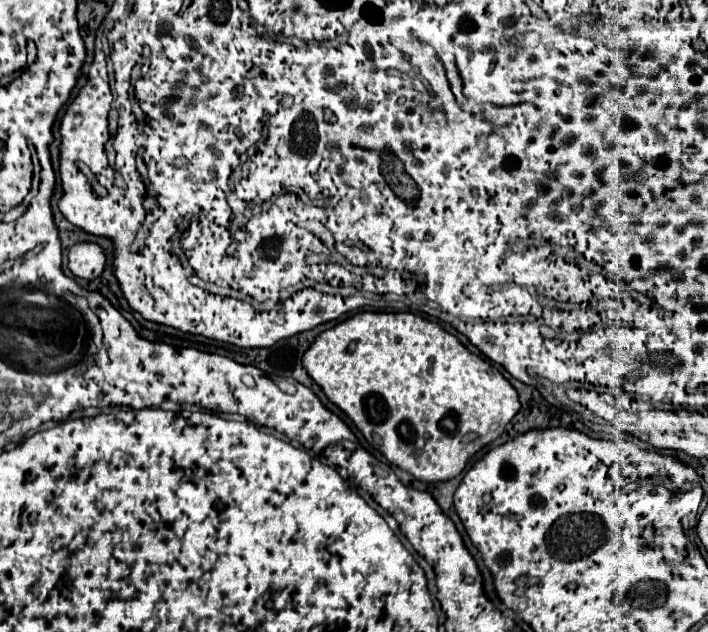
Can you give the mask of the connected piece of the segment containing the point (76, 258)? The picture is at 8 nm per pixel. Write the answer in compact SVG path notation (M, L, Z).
M76 243L68 251L68 269L74 277L96 279L104 271L104 251L96 243Z

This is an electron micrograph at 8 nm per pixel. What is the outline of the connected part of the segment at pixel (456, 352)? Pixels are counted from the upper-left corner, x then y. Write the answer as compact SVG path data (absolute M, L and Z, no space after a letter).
M362 311L352 315L316 337L304 353L302 365L322 387L324 395L354 421L374 449L392 465L426 483L448 481L460 475L482 447L502 435L520 409L516 389L496 367L472 355L440 325L408 311Z

